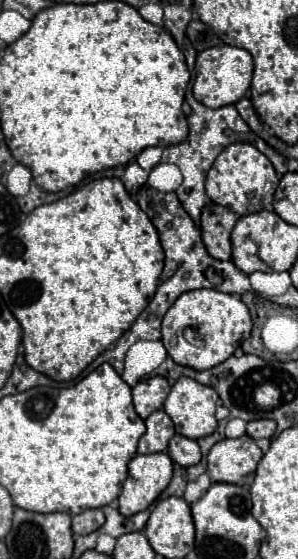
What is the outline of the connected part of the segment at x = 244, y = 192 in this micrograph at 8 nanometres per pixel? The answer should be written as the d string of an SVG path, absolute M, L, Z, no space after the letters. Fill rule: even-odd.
M244 142L226 146L218 154L206 176L206 194L216 204L226 206L240 216L264 210L272 202L276 186L278 186L278 174L272 162L262 152L258 152L252 144L244 144Z

